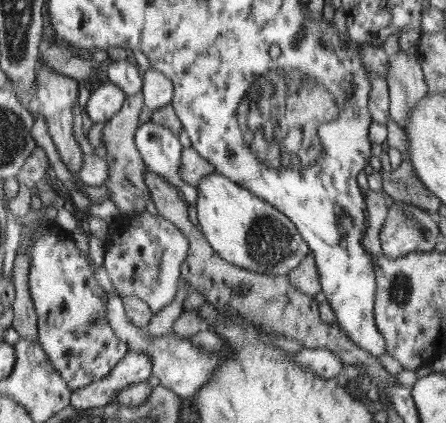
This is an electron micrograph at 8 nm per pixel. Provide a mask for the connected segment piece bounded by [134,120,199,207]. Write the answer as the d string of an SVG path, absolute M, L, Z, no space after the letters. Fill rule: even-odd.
M151 120L139 123L134 134L136 148L143 158L147 170L151 170L172 183L188 206L199 200L199 188L192 186L183 178L183 147L178 135L168 127Z

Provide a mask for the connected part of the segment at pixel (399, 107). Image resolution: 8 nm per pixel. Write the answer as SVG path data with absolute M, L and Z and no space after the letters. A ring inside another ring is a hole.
M401 49L388 57L385 82L390 96L389 116L406 130L408 115L427 92L423 70L416 55Z

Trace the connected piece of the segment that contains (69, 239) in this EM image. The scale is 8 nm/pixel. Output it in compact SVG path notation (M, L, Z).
M57 224L33 231L32 245L28 251L30 254L28 288L38 316L39 342L46 351L52 368L55 367L59 371L74 392L112 373L112 369L116 368L132 349L111 326L111 321L107 317L108 290L104 290L104 282L96 278L96 265L92 266L92 258L84 254L80 246L76 246L76 238L72 237L72 233L63 230Z

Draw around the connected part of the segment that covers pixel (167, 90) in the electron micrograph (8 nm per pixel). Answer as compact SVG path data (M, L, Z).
M150 69L142 72L144 104L152 111L170 105L173 97L173 83L161 72Z

